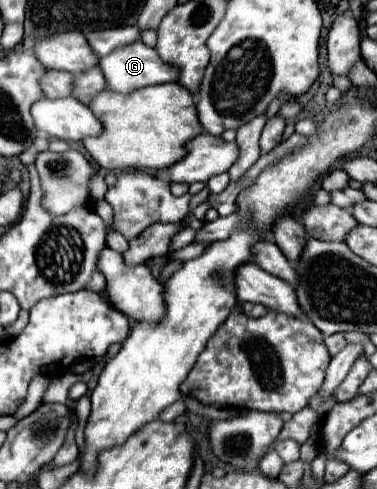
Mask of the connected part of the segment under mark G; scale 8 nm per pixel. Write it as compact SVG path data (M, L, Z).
M142 41L128 43L114 49L100 59L100 69L106 77L106 85L118 93L130 93L138 87L176 81L176 69L166 65L156 49Z

